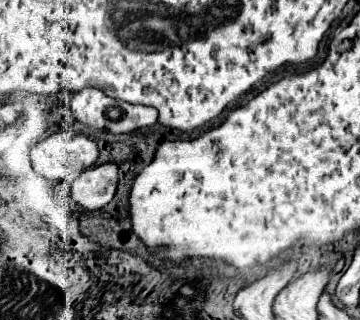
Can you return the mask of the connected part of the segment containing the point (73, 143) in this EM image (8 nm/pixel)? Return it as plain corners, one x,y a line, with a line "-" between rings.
60,130
38,142
32,150
34,170
48,180
62,180
70,174
80,174
92,168
98,160
98,146
78,132

